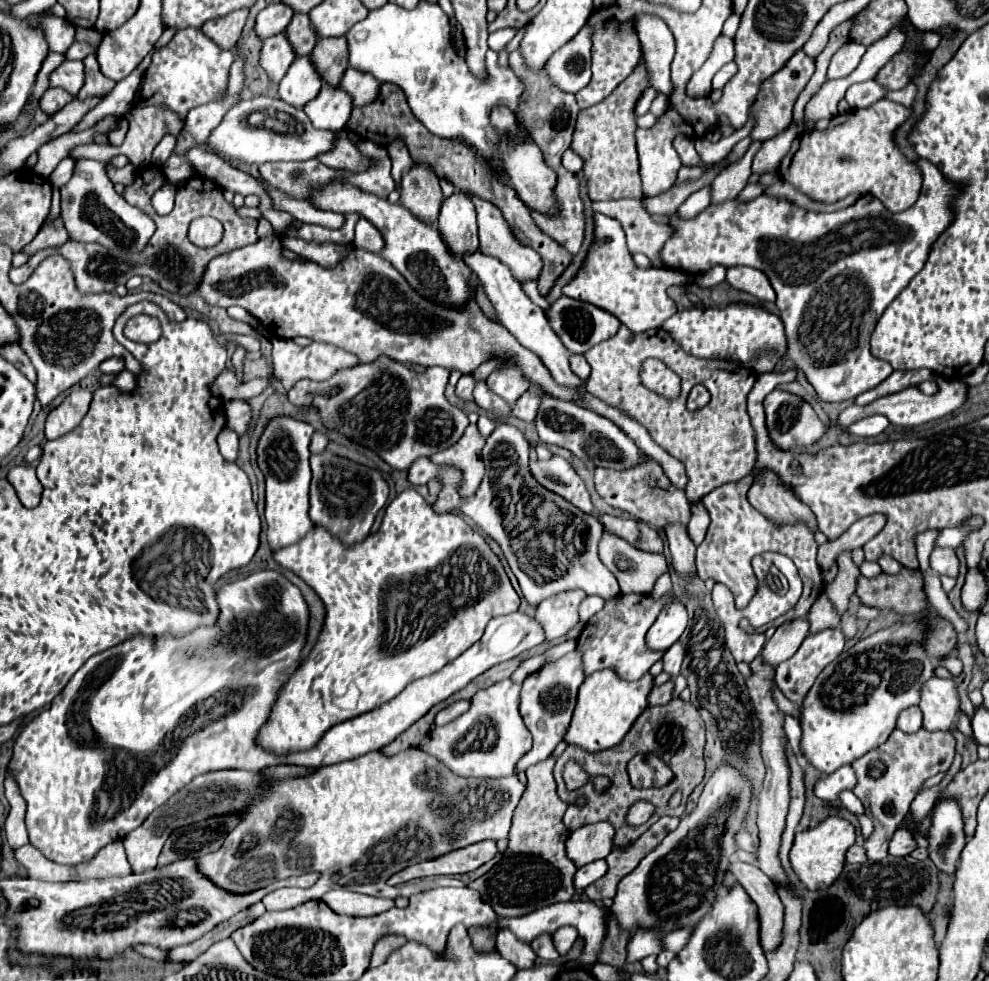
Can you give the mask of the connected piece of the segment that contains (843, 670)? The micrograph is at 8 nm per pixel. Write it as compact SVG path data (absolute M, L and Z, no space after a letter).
M922 620L906 624L898 622L890 628L878 630L858 640L850 650L842 652L840 658L836 658L820 672L800 708L800 726L802 726L800 752L820 774L832 774L838 768L862 758L868 750L886 742L892 730L896 728L898 712L918 704L918 690L924 684L924 680L928 680L934 672L930 658L922 650L922 638L924 638Z

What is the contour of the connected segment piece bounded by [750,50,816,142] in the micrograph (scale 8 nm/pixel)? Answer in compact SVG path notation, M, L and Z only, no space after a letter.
M798 50L776 74L772 74L770 78L766 78L760 86L760 92L750 108L750 116L754 120L754 128L750 132L750 140L768 140L772 136L776 136L780 130L784 130L784 126L788 126L788 122L792 120L792 108L800 96L800 92L804 90L804 86L808 84L810 76L816 70L816 60L812 56L808 56L804 50Z

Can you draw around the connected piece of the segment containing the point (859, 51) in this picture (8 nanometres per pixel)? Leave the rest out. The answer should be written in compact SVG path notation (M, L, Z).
M846 42L846 44L832 56L830 66L828 66L828 78L844 78L844 76L848 76L850 72L854 72L856 66L860 64L860 58L862 58L864 52L866 52L866 46L856 44L855 42Z

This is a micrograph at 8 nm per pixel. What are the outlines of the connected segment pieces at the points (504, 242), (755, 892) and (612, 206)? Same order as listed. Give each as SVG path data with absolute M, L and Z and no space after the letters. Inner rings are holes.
M468 194L476 206L476 214L478 214L478 232L480 232L480 252L484 252L486 256L494 256L498 258L502 264L506 264L512 270L512 276L518 280L536 280L542 268L542 260L540 256L532 250L526 248L524 244L520 244L514 234L510 232L508 224L502 218L502 212L488 200L476 196L476 194Z
M732 862L728 870L738 880L738 884L744 886L752 902L758 906L762 948L766 952L774 950L774 946L780 944L784 906L776 894L772 880L758 866L746 864L746 862Z
M620 198L620 200L604 200L592 202L594 212L608 214L612 218L620 218L630 254L644 252L654 266L656 260L656 222L652 214L644 206L644 198Z

